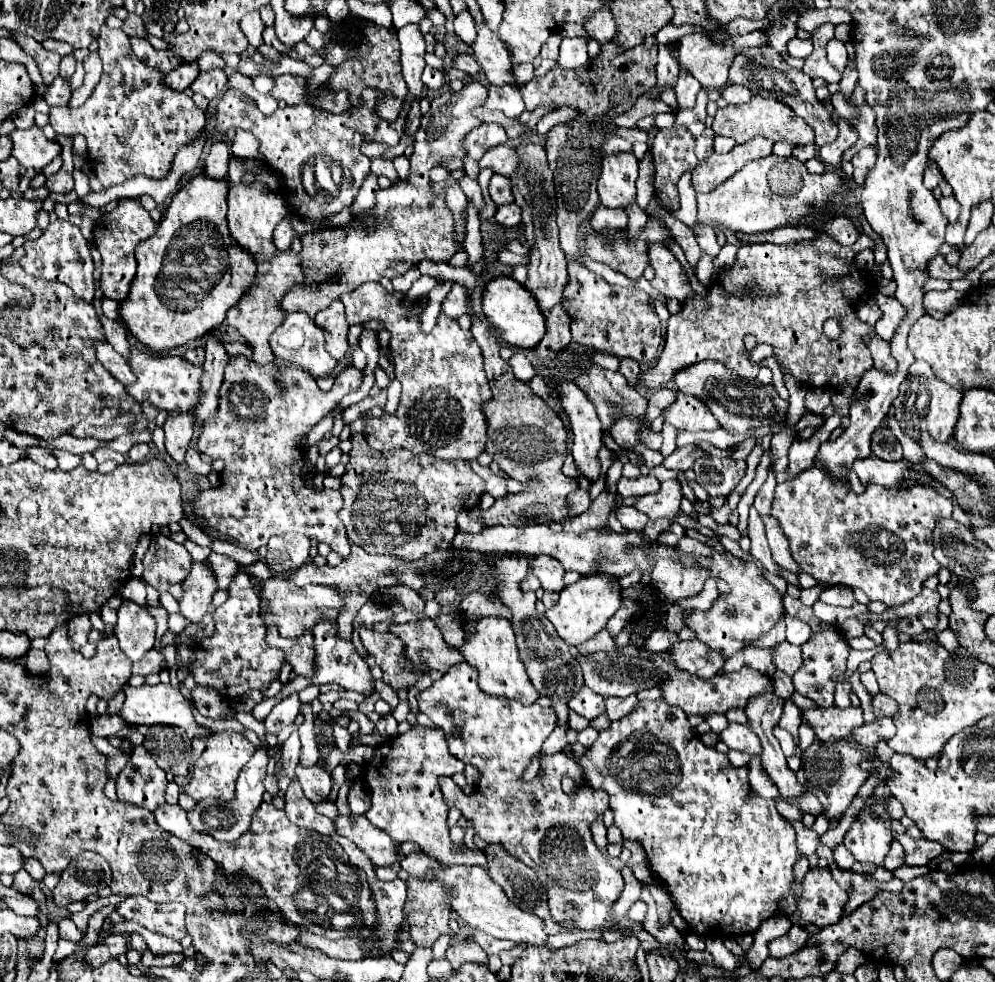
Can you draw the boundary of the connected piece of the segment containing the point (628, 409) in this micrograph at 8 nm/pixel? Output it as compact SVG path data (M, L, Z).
M586 362L584 368L574 374L574 384L594 404L604 430L610 428L612 418L618 412L636 414L644 420L646 398L638 390L632 390L620 372L604 370L594 362Z

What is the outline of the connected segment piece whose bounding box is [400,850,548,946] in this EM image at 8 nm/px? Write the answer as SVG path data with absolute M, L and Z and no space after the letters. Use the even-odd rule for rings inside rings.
M422 850L412 852L410 856L406 856L402 862L402 868L406 872L410 872L412 876L424 876L424 870L428 866L436 868L436 880L446 882L446 886L454 886L454 900L450 900L452 910L456 910L460 914L460 918L464 922L468 922L470 926L494 936L494 938L504 938L504 940L512 940L516 944L532 944L532 946L546 946L548 942L548 934L544 932L544 920L538 918L534 912L526 912L522 910L518 904L514 904L506 892L494 884L494 880L490 878L490 874L480 868L480 866L466 866L466 864L456 864L450 866L446 870L440 870L440 864L430 858L428 854L422 854Z

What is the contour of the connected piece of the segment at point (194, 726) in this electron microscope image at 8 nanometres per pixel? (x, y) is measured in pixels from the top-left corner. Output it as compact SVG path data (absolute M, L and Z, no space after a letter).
M156 684L156 686L140 686L140 688L132 688L132 686L126 686L124 688L124 694L126 694L126 702L122 706L122 718L130 724L172 724L172 726L178 726L182 728L190 740L194 738L202 738L202 740L208 740L210 738L210 728L198 724L192 716L192 702L188 698L184 698L180 694L178 688L174 688L172 684Z

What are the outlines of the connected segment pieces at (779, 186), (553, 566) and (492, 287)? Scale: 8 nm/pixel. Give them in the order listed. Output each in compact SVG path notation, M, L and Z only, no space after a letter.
M766 156L760 160L748 162L738 174L720 184L714 192L698 194L698 222L692 228L698 234L700 226L716 226L722 224L732 232L744 234L762 234L772 232L786 226L806 224L812 230L834 238L840 246L852 246L862 234L854 220L840 212L828 212L834 198L846 188L846 178L836 172L826 174L810 174L806 164L794 156Z
M536 556L532 560L532 572L540 578L542 588L560 592L564 588L564 566L550 556Z
M496 276L484 286L482 310L510 348L536 348L546 334L546 318L538 306L538 300L534 294L530 294L530 290L524 288L524 284L516 282L510 276Z

